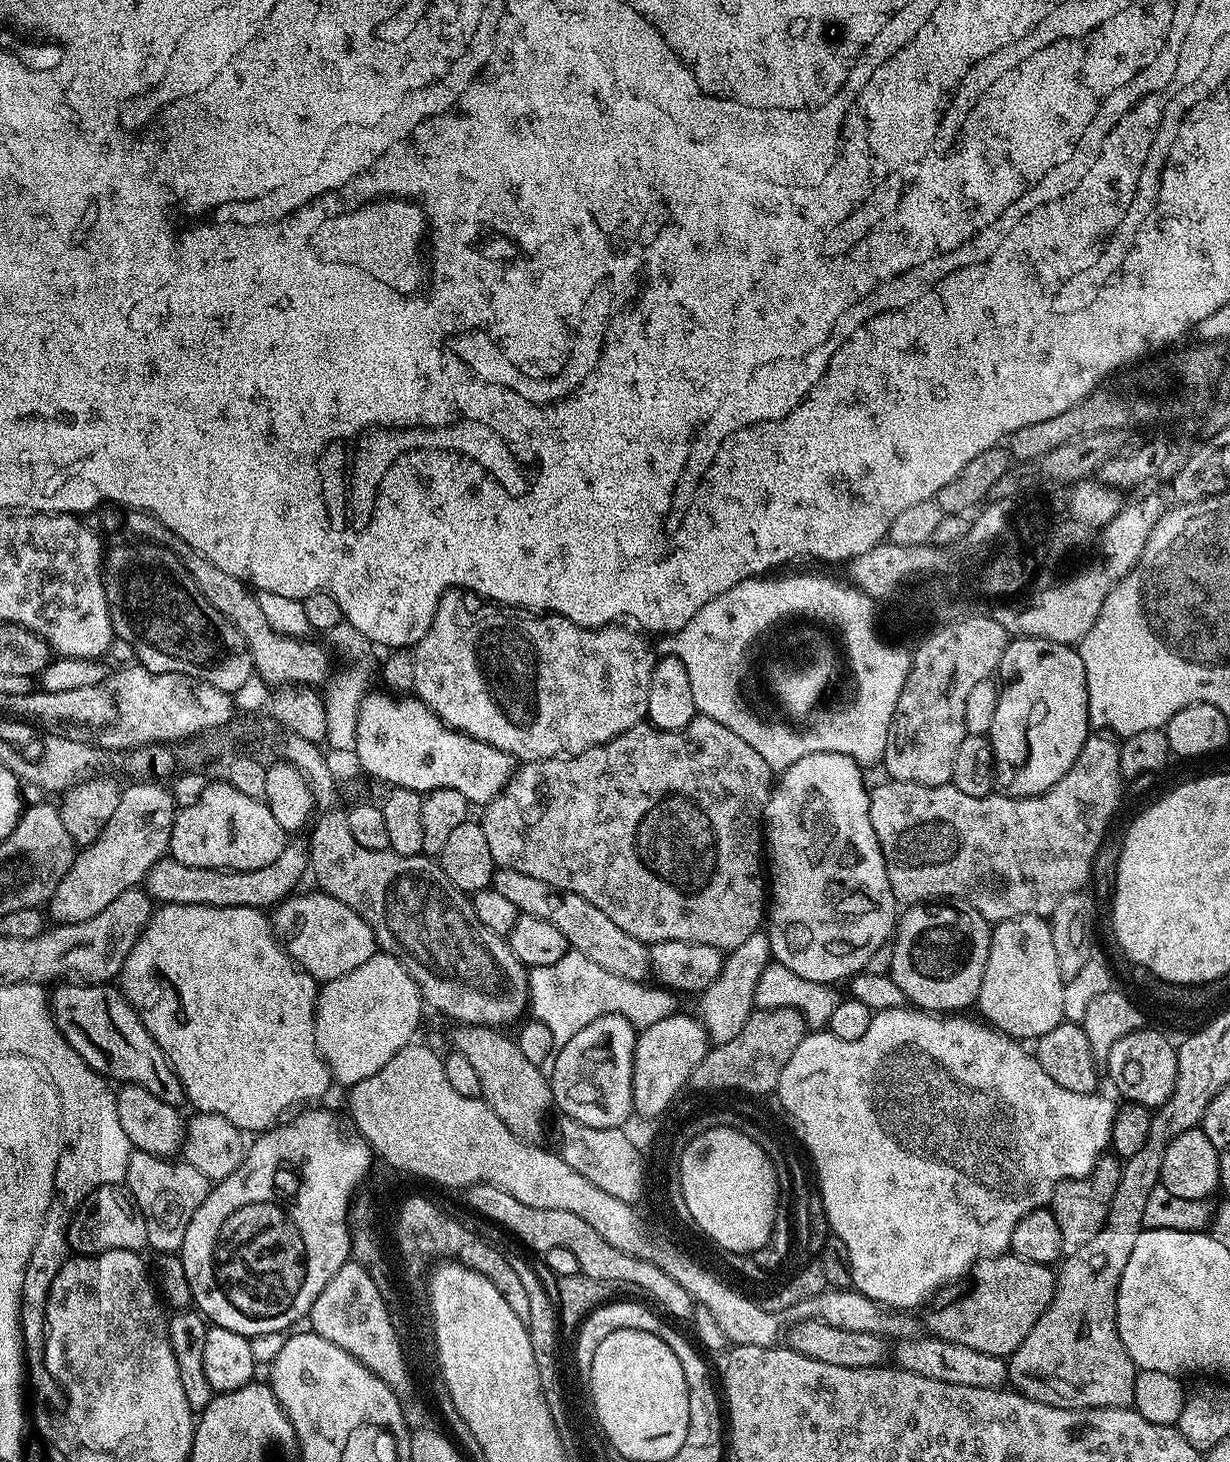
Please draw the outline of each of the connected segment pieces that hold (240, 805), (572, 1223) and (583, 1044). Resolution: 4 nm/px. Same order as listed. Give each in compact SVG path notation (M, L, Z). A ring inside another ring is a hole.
M208 782L194 803L175 813L168 852L171 859L186 866L249 872L274 862L288 843L289 837L263 799L250 798L227 782Z
M471 1184L463 1189L464 1200L480 1216L485 1216L488 1222L499 1226L505 1233L517 1236L528 1248L533 1248L536 1254L546 1250L554 1250L554 1246L562 1246L578 1258L578 1266L584 1275L598 1278L602 1282L630 1282L633 1290L640 1288L653 1296L657 1305L671 1312L685 1313L693 1311L694 1301L674 1278L662 1271L659 1266L649 1260L634 1258L630 1254L622 1254L622 1250L614 1250L606 1238L601 1238L592 1227L575 1214L567 1210L538 1210L534 1206L526 1206L526 1202L518 1202L506 1190L493 1184Z
M604 1017L578 1030L570 1042L559 1045L551 1061L550 1083L555 1107L561 1108L567 1119L595 1128L618 1128L626 1124L626 1116L632 1112L631 1057L637 1035L637 1029L625 1019Z

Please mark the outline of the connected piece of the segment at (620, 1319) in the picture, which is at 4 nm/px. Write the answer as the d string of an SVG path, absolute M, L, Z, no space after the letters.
M629 1298L613 1300L594 1309L584 1319L574 1336L575 1342L580 1346L580 1363L588 1363L588 1360L594 1362L594 1350L598 1350L598 1342L614 1334L614 1330L642 1330L655 1333L658 1338L662 1338L662 1342L666 1342L666 1346L670 1346L670 1350L674 1350L674 1354L678 1354L678 1362L682 1362L682 1374L686 1374L686 1390L690 1398L690 1426L686 1434L686 1444L714 1446L721 1443L726 1436L726 1416L722 1411L722 1396L718 1391L717 1381L716 1384L712 1381L712 1372L708 1369L707 1362L700 1357L701 1351L697 1347L686 1345L680 1336L676 1336L675 1332L669 1331L668 1328L655 1326L655 1321L648 1316L648 1307L647 1303L639 1304L636 1298Z

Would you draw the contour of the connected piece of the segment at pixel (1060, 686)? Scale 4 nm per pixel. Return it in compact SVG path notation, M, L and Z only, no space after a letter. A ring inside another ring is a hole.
M1027 636L1009 639L998 672L1008 681L1000 688L998 710L994 710L990 733L995 783L1001 793L1013 798L1040 796L1049 792L1068 773L1070 766L1074 766L1090 735L1086 666L1075 647Z

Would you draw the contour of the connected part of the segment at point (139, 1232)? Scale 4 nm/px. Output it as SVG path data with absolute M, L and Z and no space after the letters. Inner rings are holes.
M107 1184L95 1188L72 1215L68 1228L68 1246L73 1253L82 1256L96 1256L99 1252L110 1250L140 1252L149 1247L144 1215L137 1210L123 1187Z

